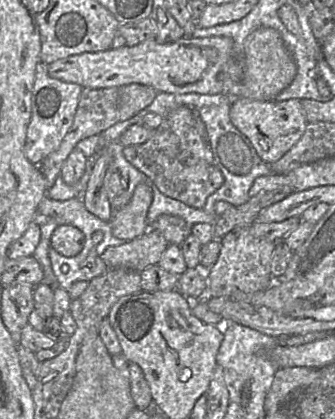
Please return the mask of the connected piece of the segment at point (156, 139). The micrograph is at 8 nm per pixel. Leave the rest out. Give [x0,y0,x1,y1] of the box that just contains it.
[122,127,223,209]

